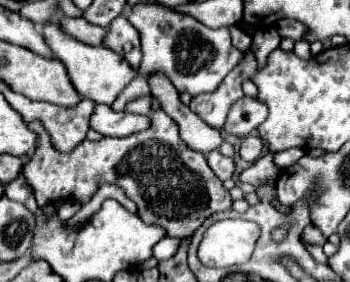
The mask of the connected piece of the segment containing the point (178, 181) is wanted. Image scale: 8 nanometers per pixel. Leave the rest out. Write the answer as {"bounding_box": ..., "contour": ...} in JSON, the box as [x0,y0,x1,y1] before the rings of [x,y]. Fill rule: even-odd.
{"bounding_box":[25,108,233,238],"contour":[[[161,108],[153,110],[151,114],[153,114],[151,128],[147,128],[143,132],[137,132],[137,134],[131,134],[131,136],[125,136],[125,138],[101,138],[99,142],[83,140],[71,154],[57,152],[51,146],[49,134],[45,132],[43,124],[39,124],[39,120],[31,122],[29,124],[31,132],[39,134],[39,146],[35,148],[35,154],[25,168],[25,178],[35,192],[39,208],[43,208],[47,202],[55,204],[55,202],[61,202],[61,200],[75,200],[79,204],[85,204],[87,200],[91,200],[93,192],[97,192],[97,186],[115,184],[115,186],[123,188],[127,198],[131,198],[137,204],[139,218],[143,218],[147,224],[161,226],[167,232],[169,238],[191,236],[203,224],[203,220],[207,216],[211,216],[213,212],[219,212],[219,210],[229,210],[233,200],[231,200],[229,192],[223,188],[221,180],[207,166],[205,154],[201,154],[197,150],[191,150],[181,140],[179,126]]]}

